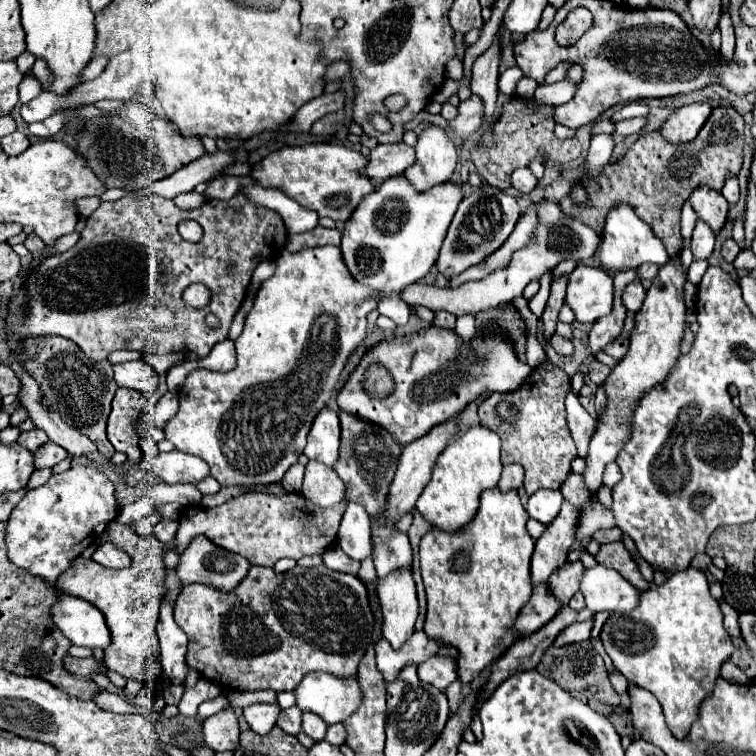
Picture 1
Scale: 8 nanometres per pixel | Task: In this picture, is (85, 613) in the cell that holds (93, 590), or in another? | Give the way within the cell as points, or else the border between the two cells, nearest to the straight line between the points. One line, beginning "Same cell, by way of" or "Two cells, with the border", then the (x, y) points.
Two cells, with the border (59, 592), (84, 599), (84, 601), (88, 601), (88, 603), (97, 607), (104, 614), (106, 625), (110, 630), (112, 638), (110, 646), (104, 650)

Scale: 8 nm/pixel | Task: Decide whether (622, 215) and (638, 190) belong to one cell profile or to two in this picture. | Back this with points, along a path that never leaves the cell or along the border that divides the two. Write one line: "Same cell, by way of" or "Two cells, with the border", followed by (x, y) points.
Two cells, with the border (601, 236), (603, 236), (608, 213), (614, 207), (627, 203), (637, 213), (637, 216), (652, 228), (652, 233), (662, 241), (669, 258)

